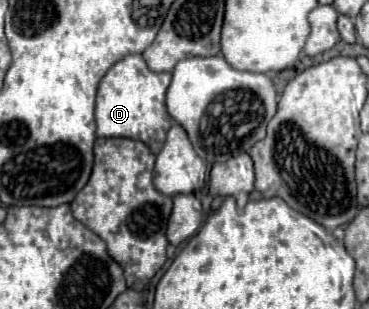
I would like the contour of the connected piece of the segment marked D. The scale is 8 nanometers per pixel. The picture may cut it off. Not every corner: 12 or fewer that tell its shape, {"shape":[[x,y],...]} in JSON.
{"shape":[[141,54],[109,68],[97,90],[97,136],[147,142],[173,124],[171,72]]}

